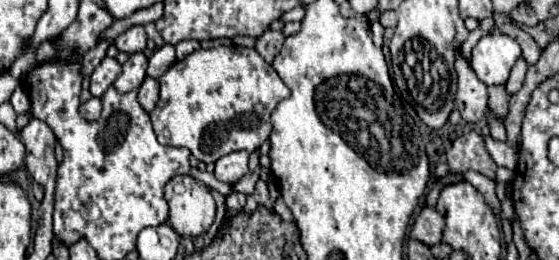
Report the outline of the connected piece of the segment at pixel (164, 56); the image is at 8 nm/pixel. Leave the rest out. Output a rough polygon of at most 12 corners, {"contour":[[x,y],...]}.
{"contour":[[164,45],[150,57],[148,75],[160,79],[176,61],[174,47]]}

